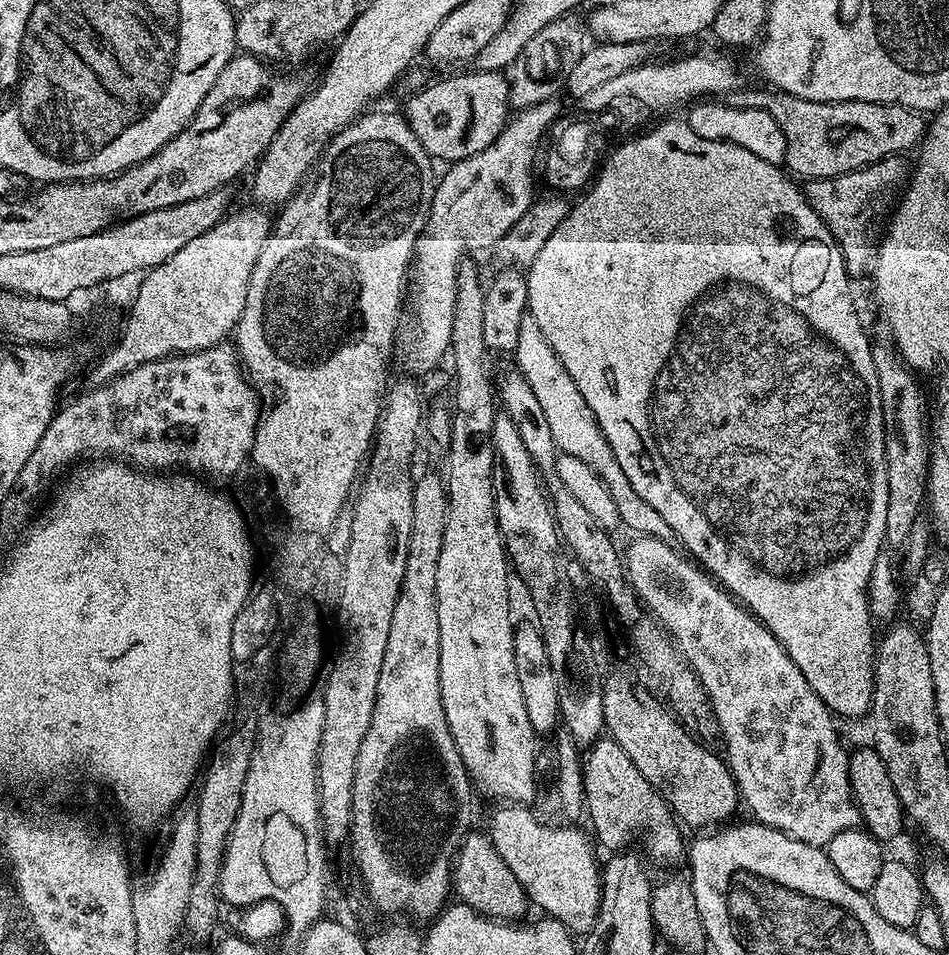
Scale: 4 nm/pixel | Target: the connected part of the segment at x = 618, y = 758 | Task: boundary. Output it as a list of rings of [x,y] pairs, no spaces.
[[[610,738],[597,739],[596,743],[587,749],[588,757],[583,757],[584,767],[584,807],[587,819],[592,819],[591,831],[596,831],[595,839],[605,844],[608,850],[620,850],[625,846],[632,846],[635,840],[641,840],[644,848],[656,860],[676,860],[685,855],[686,840],[680,837],[681,825],[674,819],[668,803],[656,793],[656,788],[638,774],[638,766],[630,762],[626,750],[618,746]]]

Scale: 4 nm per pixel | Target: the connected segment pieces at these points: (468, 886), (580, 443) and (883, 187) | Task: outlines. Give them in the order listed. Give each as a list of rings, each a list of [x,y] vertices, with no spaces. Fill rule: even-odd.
[[[469,831],[460,843],[460,851],[456,853],[456,859],[452,866],[452,882],[454,892],[458,895],[459,903],[468,904],[484,916],[490,916],[494,920],[516,922],[521,919],[527,908],[530,908],[528,896],[522,890],[518,878],[510,874],[510,866],[502,862],[498,850],[492,845],[491,836],[483,831]]]
[[[526,314],[519,326],[518,346],[512,356],[513,359],[516,359],[517,371],[523,374],[526,382],[529,382],[531,390],[545,413],[546,422],[549,423],[557,449],[563,454],[579,458],[593,469],[612,496],[614,505],[618,509],[621,525],[625,529],[628,527],[634,530],[633,533],[637,535],[658,538],[666,545],[677,547],[679,545],[677,535],[663,521],[662,514],[659,514],[654,507],[647,505],[630,486],[630,480],[618,465],[618,460],[614,458],[613,451],[610,450],[605,436],[597,426],[597,420],[594,418],[589,404],[582,398],[581,391],[570,378],[566,368],[562,366],[561,360],[554,354],[553,348],[546,342],[542,330],[539,329],[531,315]]]
[[[903,155],[887,156],[856,172],[834,176],[830,180],[804,180],[802,191],[810,206],[826,222],[844,255],[849,277],[871,277],[876,268],[876,249],[884,235],[886,221],[891,217],[898,197],[904,191],[910,175],[910,164]]]

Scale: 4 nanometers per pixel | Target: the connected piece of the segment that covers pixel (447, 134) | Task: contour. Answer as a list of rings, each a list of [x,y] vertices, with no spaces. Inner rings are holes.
[[[460,70],[457,76],[436,80],[421,87],[402,108],[410,130],[422,142],[433,161],[455,162],[465,160],[490,146],[510,119],[508,78],[504,72]]]

